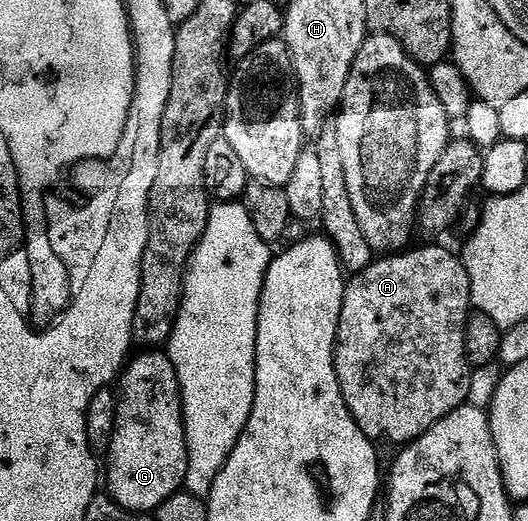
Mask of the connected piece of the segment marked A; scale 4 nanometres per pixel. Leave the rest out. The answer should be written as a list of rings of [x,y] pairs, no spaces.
[[[422,246],[419,250],[403,249],[401,252],[391,253],[389,256],[379,257],[370,263],[364,272],[353,275],[347,281],[342,311],[338,321],[338,342],[334,345],[334,367],[340,384],[340,392],[344,396],[344,404],[348,412],[356,420],[360,432],[368,436],[371,442],[391,442],[394,448],[401,448],[411,442],[415,442],[424,432],[428,432],[444,416],[448,416],[456,408],[467,405],[470,394],[470,373],[472,367],[466,358],[466,321],[472,313],[470,300],[470,277],[466,271],[466,263],[458,258],[450,250],[442,246]]]

